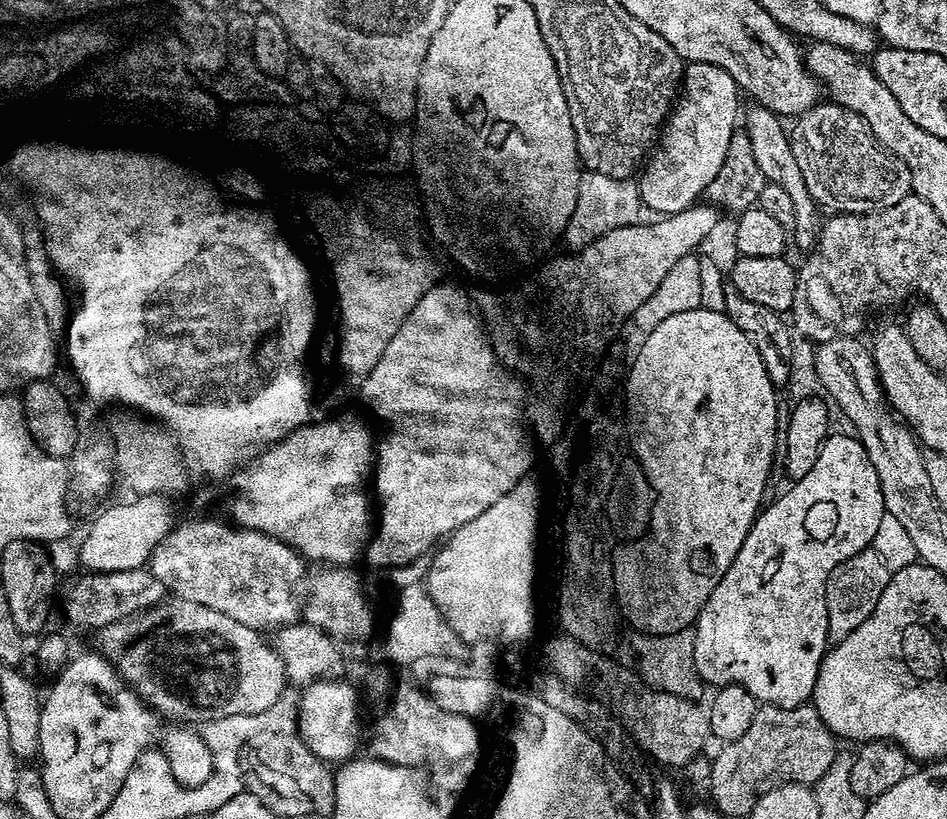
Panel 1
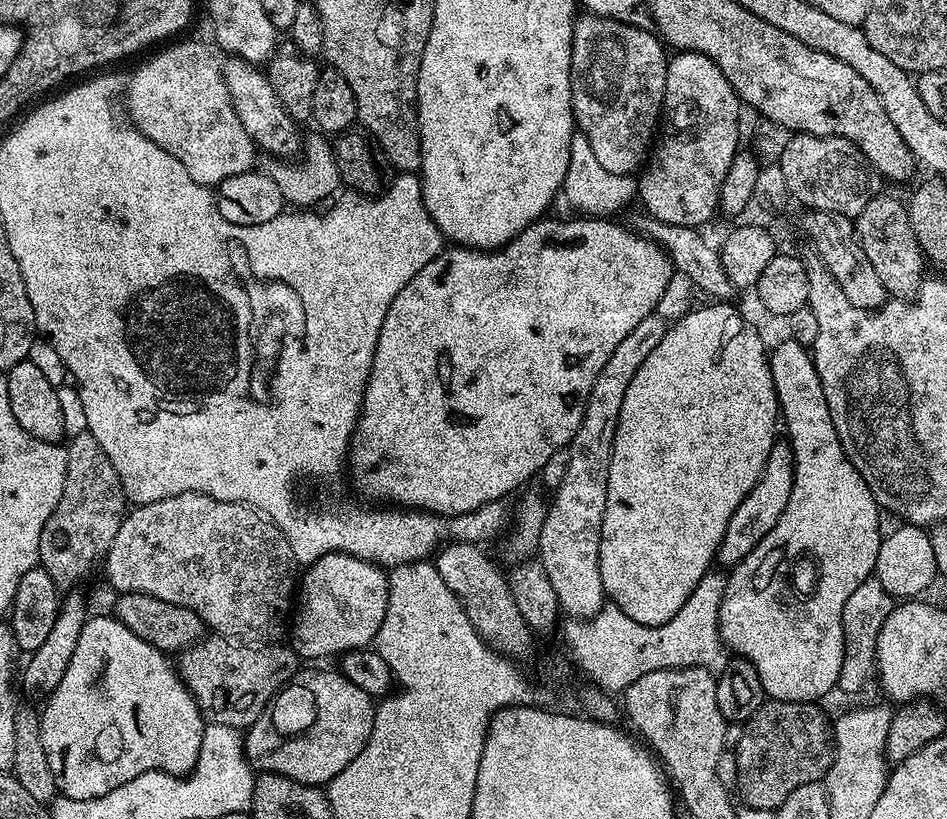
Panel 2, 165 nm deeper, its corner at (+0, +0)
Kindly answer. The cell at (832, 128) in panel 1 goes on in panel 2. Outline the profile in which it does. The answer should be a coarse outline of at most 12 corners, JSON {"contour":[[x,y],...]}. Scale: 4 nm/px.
{"contour":[[789,135],[789,197],[855,218],[877,173],[841,136]]}

